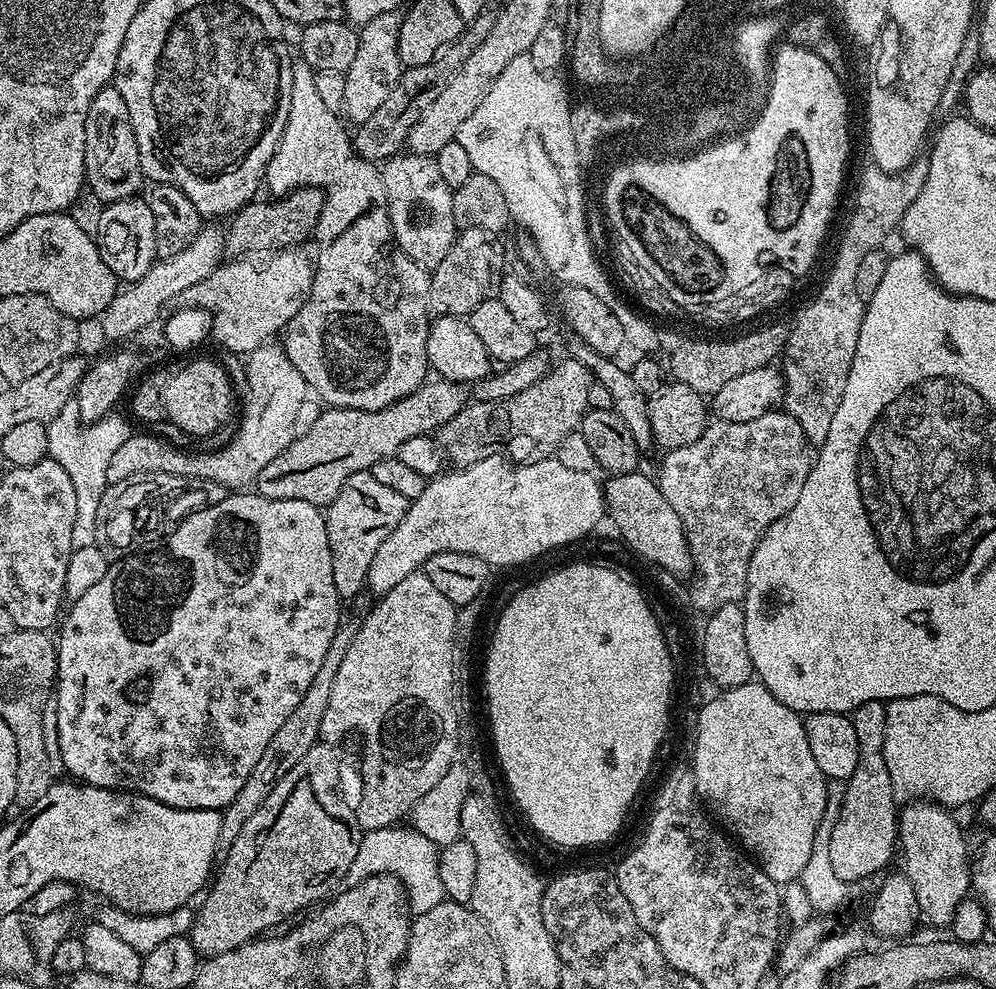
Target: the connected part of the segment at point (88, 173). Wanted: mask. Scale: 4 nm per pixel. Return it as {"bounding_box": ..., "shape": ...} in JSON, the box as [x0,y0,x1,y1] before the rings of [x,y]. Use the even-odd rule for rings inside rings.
{"bounding_box":[84,86,145,204],"shape":[[[114,86],[103,88],[90,102],[90,110],[86,114],[86,158],[84,159],[84,179],[87,191],[92,191],[97,201],[113,204],[119,200],[130,200],[137,195],[140,183],[145,183],[144,171],[140,168],[138,142],[134,138],[134,130],[130,122],[130,110],[126,110],[126,101]]]}

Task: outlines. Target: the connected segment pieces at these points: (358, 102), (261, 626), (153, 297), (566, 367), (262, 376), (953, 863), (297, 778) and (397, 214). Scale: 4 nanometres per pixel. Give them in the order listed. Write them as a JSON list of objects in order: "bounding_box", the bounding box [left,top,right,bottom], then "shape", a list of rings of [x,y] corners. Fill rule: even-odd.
[{"bounding_box":[342,11,402,125],"shape":[[[399,11],[378,14],[368,19],[359,29],[358,54],[355,55],[354,62],[348,71],[344,73],[344,106],[342,112],[349,121],[351,121],[350,119],[353,120],[353,125],[362,125],[366,122],[366,118],[371,118],[374,110],[378,110],[378,106],[382,106],[382,102],[386,102],[390,90],[394,90],[394,86],[398,82],[402,71],[400,55],[398,54],[401,19],[402,16]]]},{"bounding_box":[54,490,342,810],"shape":[[[244,490],[239,494],[228,495],[225,500],[206,510],[190,514],[176,525],[173,533],[176,535],[176,552],[180,552],[180,556],[188,556],[188,560],[196,564],[196,588],[192,588],[192,596],[188,596],[184,612],[176,616],[176,624],[180,624],[180,628],[172,628],[164,640],[156,640],[156,644],[128,644],[128,640],[124,640],[124,632],[116,628],[116,612],[112,612],[112,576],[107,574],[102,574],[102,578],[98,578],[98,582],[94,582],[94,586],[82,594],[82,598],[71,601],[70,607],[63,613],[56,646],[54,748],[60,751],[61,762],[72,775],[69,777],[77,781],[99,788],[139,792],[171,808],[223,810],[230,802],[234,802],[238,790],[246,786],[246,778],[250,778],[250,770],[254,770],[258,758],[262,758],[266,746],[270,746],[270,738],[282,730],[282,722],[290,718],[294,706],[298,706],[306,690],[310,690],[310,682],[314,682],[314,674],[318,674],[326,658],[326,650],[330,650],[342,627],[342,601],[338,590],[334,590],[334,562],[330,558],[330,538],[326,538],[324,512],[310,502],[271,500],[255,491]],[[176,644],[184,644],[184,648],[176,652]]]},{"bounding_box":[98,227,225,340],"shape":[[[201,227],[198,238],[186,250],[179,254],[174,254],[174,258],[157,260],[145,276],[137,276],[127,286],[121,287],[116,296],[106,306],[106,310],[98,318],[98,324],[104,331],[104,336],[108,340],[124,340],[135,337],[137,332],[141,332],[154,318],[158,318],[171,305],[174,294],[182,294],[186,286],[194,286],[194,282],[202,282],[202,278],[207,278],[209,274],[214,274],[214,270],[220,267],[225,259],[225,233],[219,232],[216,228]]]},{"bounding_box":[438,358,594,469],"shape":[[[564,358],[561,364],[553,363],[548,372],[530,390],[522,390],[522,394],[514,394],[505,400],[494,402],[469,402],[461,412],[450,422],[446,422],[438,430],[438,447],[444,453],[447,463],[457,469],[470,467],[491,455],[502,455],[515,465],[542,462],[544,459],[555,457],[558,442],[566,438],[566,434],[579,429],[585,412],[588,411],[586,394],[594,383],[592,371],[582,362],[571,358]]]},{"bounding_box":[106,342,310,490],"shape":[[[269,342],[247,353],[246,367],[248,401],[244,404],[244,417],[229,444],[222,445],[217,452],[183,452],[167,444],[160,436],[133,434],[110,457],[110,466],[106,470],[108,483],[131,480],[133,476],[163,474],[184,476],[187,480],[218,482],[229,490],[244,490],[255,485],[262,469],[274,462],[274,458],[278,458],[278,454],[282,454],[282,450],[286,450],[286,446],[296,439],[294,421],[302,402],[309,399],[310,389],[279,343]]]},{"bounding_box":[898,798,972,929],"shape":[[[923,798],[913,799],[899,809],[898,812],[898,852],[904,855],[902,871],[908,876],[910,885],[914,888],[914,895],[920,907],[920,915],[928,919],[936,928],[947,929],[952,923],[958,906],[969,899],[972,873],[970,871],[970,856],[968,860],[968,844],[964,841],[964,832],[955,820],[953,813],[943,804],[933,804]]]},{"bounding_box":[190,742,362,958],"shape":[[[318,742],[314,746],[310,746],[310,750],[306,750],[306,754],[298,762],[298,766],[294,766],[294,770],[290,770],[284,775],[274,786],[274,790],[270,790],[270,798],[266,798],[266,802],[262,802],[262,806],[258,806],[258,810],[254,810],[254,814],[250,817],[250,822],[246,822],[246,826],[242,826],[242,830],[238,830],[238,838],[234,838],[234,842],[223,853],[222,863],[214,876],[214,883],[207,889],[207,892],[209,891],[208,897],[206,897],[206,892],[206,895],[203,897],[203,900],[205,899],[204,905],[198,908],[196,921],[192,923],[190,939],[201,957],[207,958],[209,956],[217,956],[218,954],[226,954],[238,946],[249,944],[250,941],[279,929],[281,927],[279,924],[283,920],[290,919],[295,912],[300,912],[303,908],[310,907],[311,904],[317,903],[316,905],[319,905],[321,902],[327,901],[348,880],[348,871],[350,866],[354,866],[354,858],[358,855],[362,829],[359,822],[356,821],[356,812],[353,805],[351,808],[344,801],[343,794],[340,793],[340,756],[332,748],[335,747],[328,742]]]},{"bounding_box":[382,155,458,266],"shape":[[[404,155],[391,156],[382,164],[388,199],[388,221],[392,226],[396,245],[415,264],[434,266],[442,262],[442,258],[446,258],[458,235],[452,201],[454,189],[446,186],[433,157]]]}]

